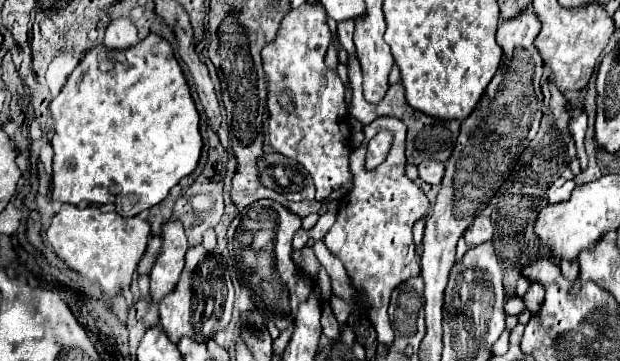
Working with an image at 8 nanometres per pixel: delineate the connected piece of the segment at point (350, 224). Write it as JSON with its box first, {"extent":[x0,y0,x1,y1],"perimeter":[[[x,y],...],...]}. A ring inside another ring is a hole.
{"extent":[325,117,429,345],"perimeter":[[[381,117],[381,119],[375,119],[373,123],[369,123],[365,129],[365,141],[359,149],[353,149],[353,159],[351,159],[351,167],[353,167],[353,175],[357,175],[355,183],[353,183],[353,189],[341,197],[339,201],[339,211],[337,211],[337,219],[335,219],[335,225],[329,229],[329,233],[325,235],[325,245],[329,247],[331,253],[335,253],[349,277],[351,277],[351,283],[355,285],[357,291],[363,291],[367,297],[369,297],[369,305],[371,305],[371,311],[369,311],[369,319],[373,321],[375,325],[375,331],[377,331],[377,341],[385,343],[385,345],[391,345],[393,343],[393,329],[391,329],[391,323],[389,323],[389,317],[387,317],[387,305],[389,305],[389,297],[393,293],[393,289],[407,281],[409,277],[417,277],[421,267],[419,267],[419,261],[415,257],[415,243],[413,243],[413,223],[417,219],[421,219],[423,215],[427,215],[429,211],[429,199],[425,197],[425,193],[405,175],[405,125],[395,119],[395,117]],[[379,131],[389,131],[393,133],[393,143],[391,143],[391,149],[389,149],[389,155],[387,159],[373,171],[365,171],[365,153],[367,153],[367,143],[379,133]]]}

